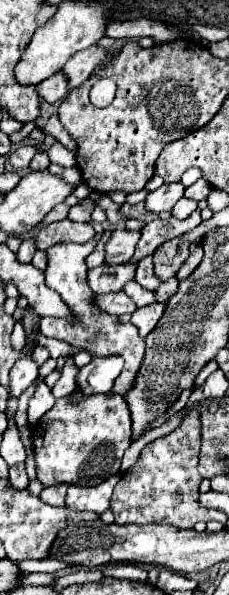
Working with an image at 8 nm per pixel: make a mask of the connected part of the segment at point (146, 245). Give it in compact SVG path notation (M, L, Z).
M194 210L192 216L188 220L178 220L178 218L168 218L168 220L152 220L148 224L144 224L144 228L140 230L140 240L136 244L136 252L132 256L132 264L138 264L144 256L154 254L154 250L164 244L166 240L186 234L190 230L194 230L196 226L202 224L201 210Z

